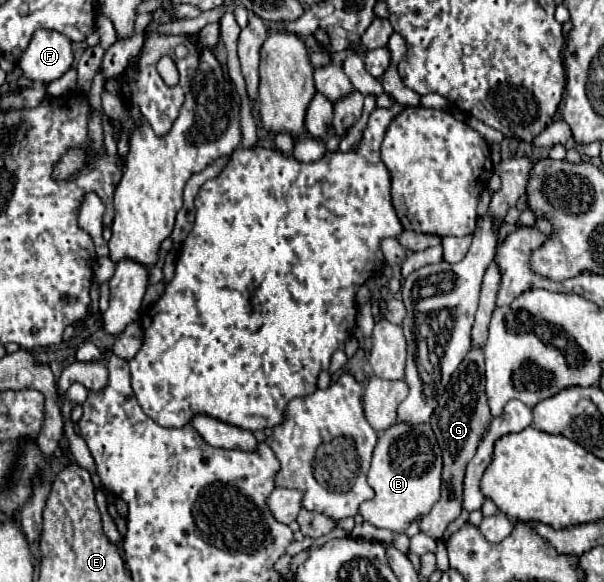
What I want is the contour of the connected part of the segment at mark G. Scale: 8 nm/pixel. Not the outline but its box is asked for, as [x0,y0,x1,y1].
[421,348,493,540]

